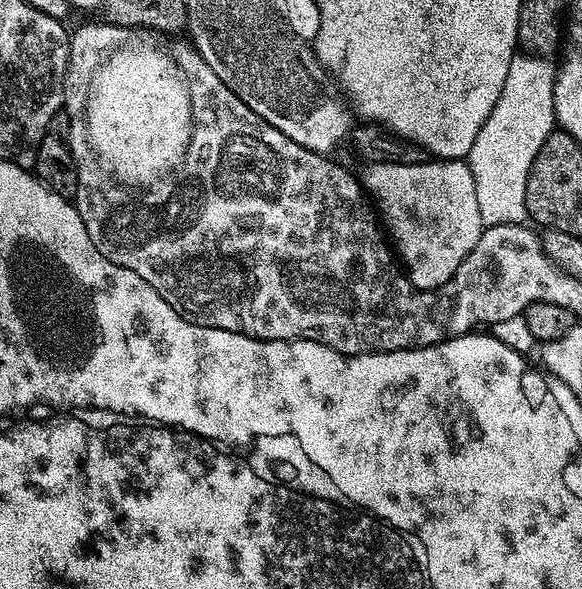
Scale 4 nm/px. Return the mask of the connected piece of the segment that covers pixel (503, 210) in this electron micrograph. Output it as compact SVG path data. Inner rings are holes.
M517 54L513 62L509 62L509 75L505 78L505 86L501 86L497 106L493 106L493 114L485 118L485 126L477 130L477 138L473 138L473 146L465 158L473 174L473 182L477 186L477 207L481 210L481 222L488 228L502 224L528 223L525 182L529 178L533 158L537 158L537 150L541 150L547 135L556 131L557 128L553 102L553 86L557 68L554 63L551 63L550 59L526 54Z

